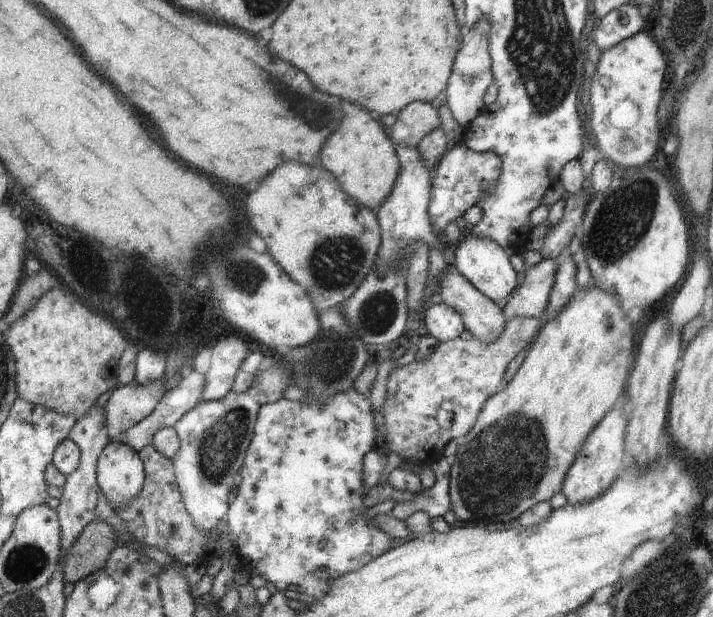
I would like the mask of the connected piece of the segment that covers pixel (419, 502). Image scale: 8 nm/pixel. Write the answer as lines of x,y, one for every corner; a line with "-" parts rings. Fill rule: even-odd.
443,456
430,464
435,483
430,490
423,489
414,502
414,510
426,512
429,517
443,517
451,510
449,497
449,474
451,459

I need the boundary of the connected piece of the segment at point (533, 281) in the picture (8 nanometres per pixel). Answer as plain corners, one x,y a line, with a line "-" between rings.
545,258
532,267
524,262
526,272
520,277
521,285
509,294
503,308
506,320
512,317
543,317
554,286
558,270
555,260

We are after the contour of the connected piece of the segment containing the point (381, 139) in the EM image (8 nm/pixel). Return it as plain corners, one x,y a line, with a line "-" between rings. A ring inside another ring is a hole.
342,102
343,119
340,126
327,138
320,151
320,164
332,172
340,188
357,203
377,210
395,185
399,160
395,145
387,129
372,118
369,111

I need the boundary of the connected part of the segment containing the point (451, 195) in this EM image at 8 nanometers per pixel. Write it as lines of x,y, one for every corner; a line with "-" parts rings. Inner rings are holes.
460,139
441,156
431,175
431,197
427,209
431,229
438,236
446,224
463,216
474,204
478,205
485,193
495,186
501,175
501,160
492,151
479,153
470,150

